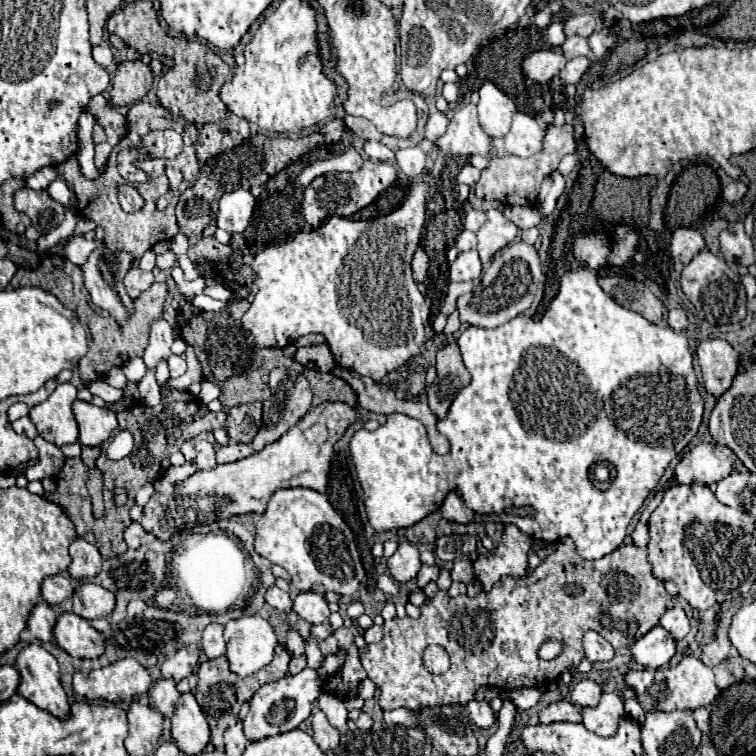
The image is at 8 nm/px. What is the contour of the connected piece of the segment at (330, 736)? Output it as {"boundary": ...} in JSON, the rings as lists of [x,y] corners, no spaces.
{"boundary":[[[315,710],[315,714],[313,714],[313,740],[317,742],[317,746],[321,750],[337,748],[339,736],[341,736],[341,732],[329,724],[325,712]]]}

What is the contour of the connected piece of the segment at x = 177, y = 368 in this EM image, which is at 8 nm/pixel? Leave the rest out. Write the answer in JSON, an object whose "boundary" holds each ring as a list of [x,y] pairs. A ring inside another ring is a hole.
{"boundary":[[[169,356],[169,370],[171,370],[171,378],[179,378],[185,374],[187,364],[181,356]]]}

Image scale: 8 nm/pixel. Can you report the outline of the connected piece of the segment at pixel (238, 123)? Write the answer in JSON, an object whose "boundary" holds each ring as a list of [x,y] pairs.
{"boundary":[[[227,112],[225,120],[215,124],[203,124],[197,140],[197,158],[207,160],[225,150],[239,146],[249,136],[249,122],[245,118]]]}

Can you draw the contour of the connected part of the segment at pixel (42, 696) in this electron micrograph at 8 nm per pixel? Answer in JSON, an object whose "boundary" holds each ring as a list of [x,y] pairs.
{"boundary":[[[27,644],[13,666],[21,676],[17,692],[23,698],[53,716],[65,718],[69,714],[69,700],[59,682],[59,664],[41,644]]]}

